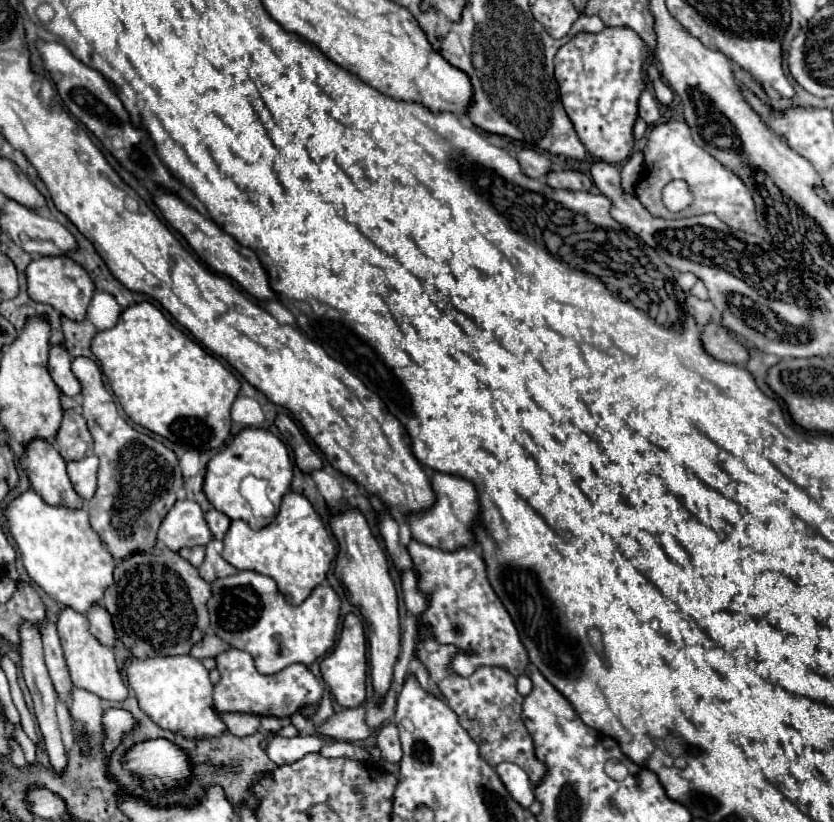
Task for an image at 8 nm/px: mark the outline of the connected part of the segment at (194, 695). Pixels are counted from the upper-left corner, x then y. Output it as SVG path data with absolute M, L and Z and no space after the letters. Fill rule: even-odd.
M192 655L134 661L128 665L128 683L140 703L140 709L162 729L178 733L186 739L212 739L228 731L212 701L208 669Z

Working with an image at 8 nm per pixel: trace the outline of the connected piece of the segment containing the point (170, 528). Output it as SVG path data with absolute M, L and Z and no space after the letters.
M188 499L174 503L158 531L158 543L166 545L172 551L178 551L182 547L206 545L210 539L212 533L204 521L200 505Z

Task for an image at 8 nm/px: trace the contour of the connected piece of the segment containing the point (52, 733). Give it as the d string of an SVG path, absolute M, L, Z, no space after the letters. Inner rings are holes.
M30 623L22 625L20 637L22 637L22 649L20 649L20 659L22 661L20 661L20 669L24 673L26 685L30 689L30 695L34 699L36 721L40 725L40 731L42 731L42 737L44 737L44 743L46 743L46 753L50 757L52 769L56 773L64 773L64 769L68 765L68 755L66 755L66 749L64 749L64 743L62 743L62 737L60 737L60 727L58 727L58 719L56 719L56 695L54 695L54 687L52 687L52 681L48 677L48 669L46 669L46 663L44 663L42 639L40 639L40 633L36 631L36 627L30 625Z

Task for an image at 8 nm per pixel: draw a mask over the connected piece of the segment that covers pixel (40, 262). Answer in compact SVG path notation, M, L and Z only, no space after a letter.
M36 257L26 267L28 277L28 295L34 301L48 303L64 317L72 321L82 321L86 317L86 305L94 295L94 283L88 273L70 257Z

